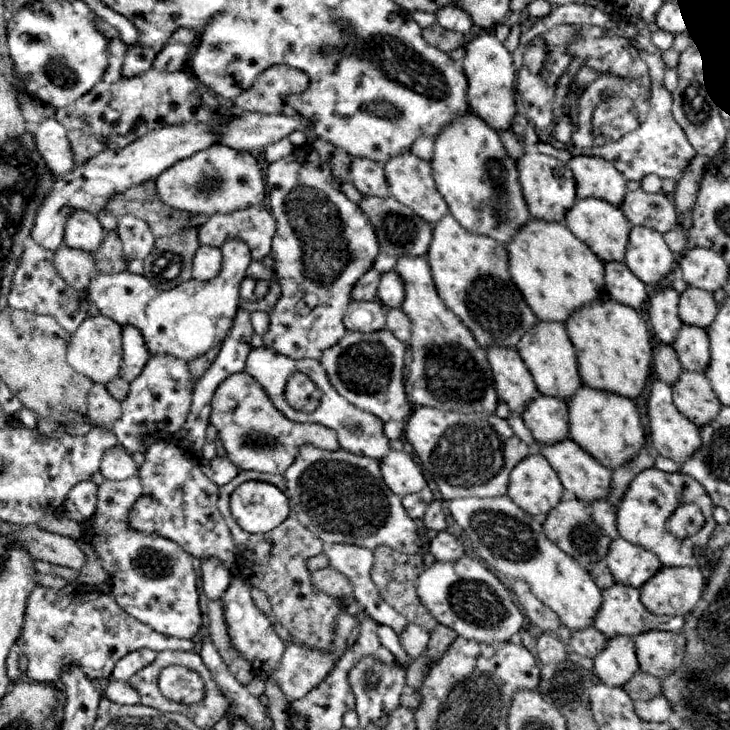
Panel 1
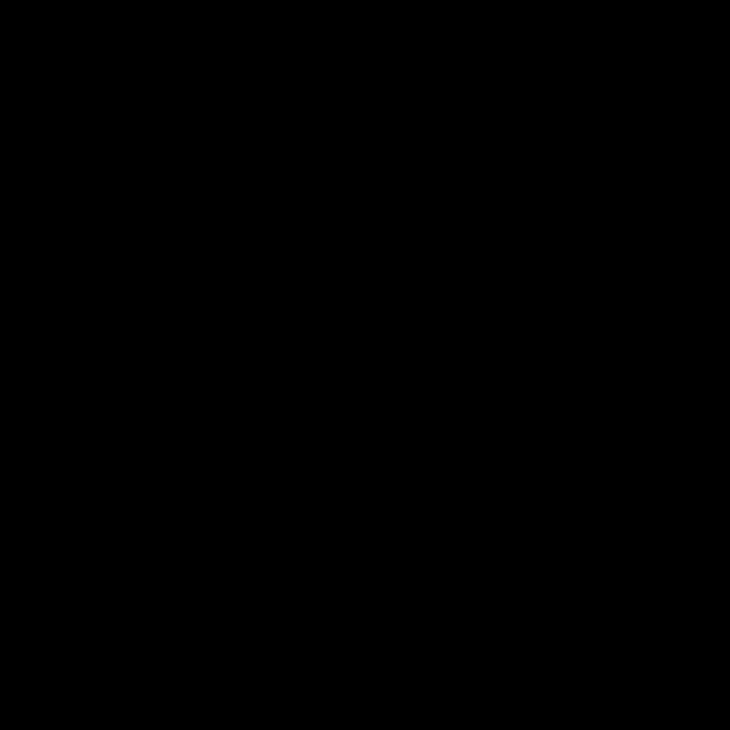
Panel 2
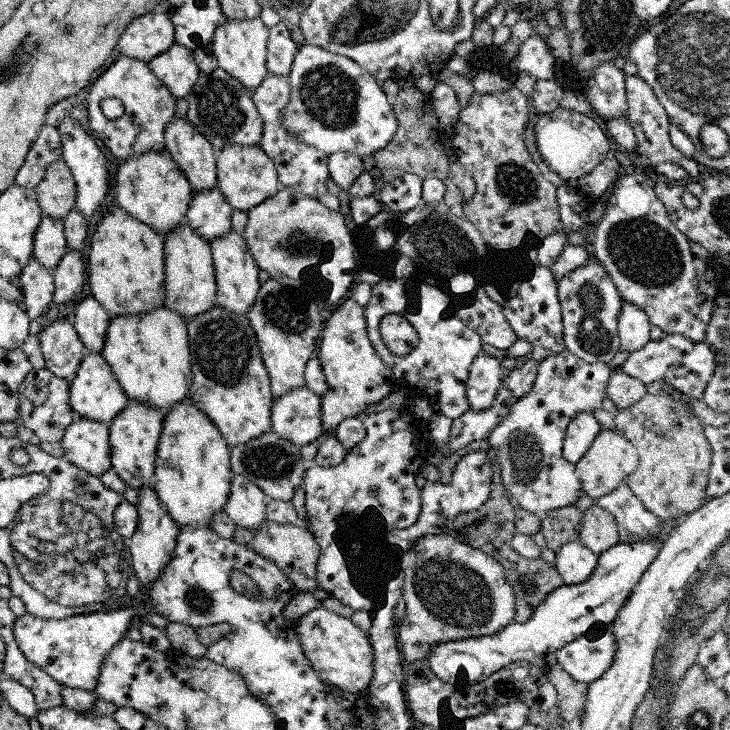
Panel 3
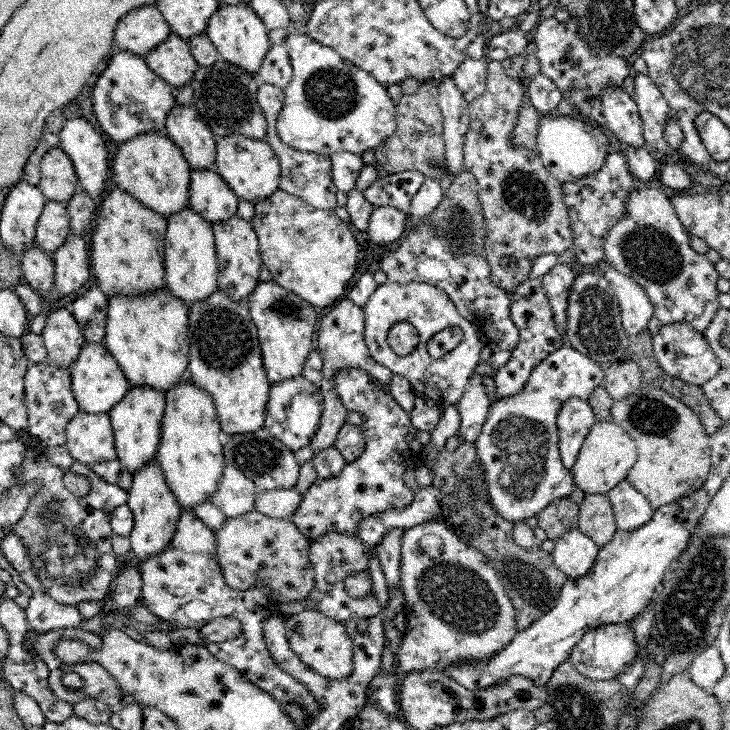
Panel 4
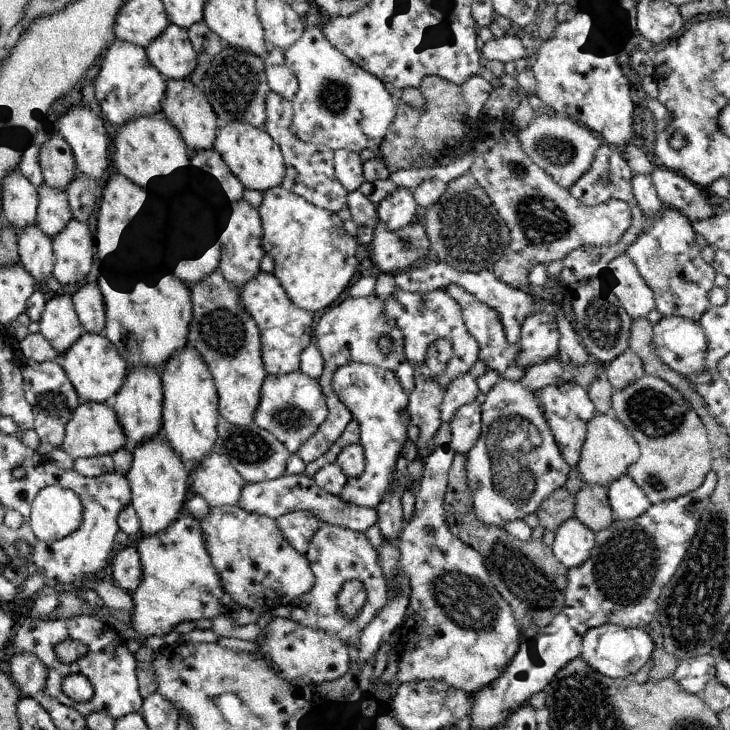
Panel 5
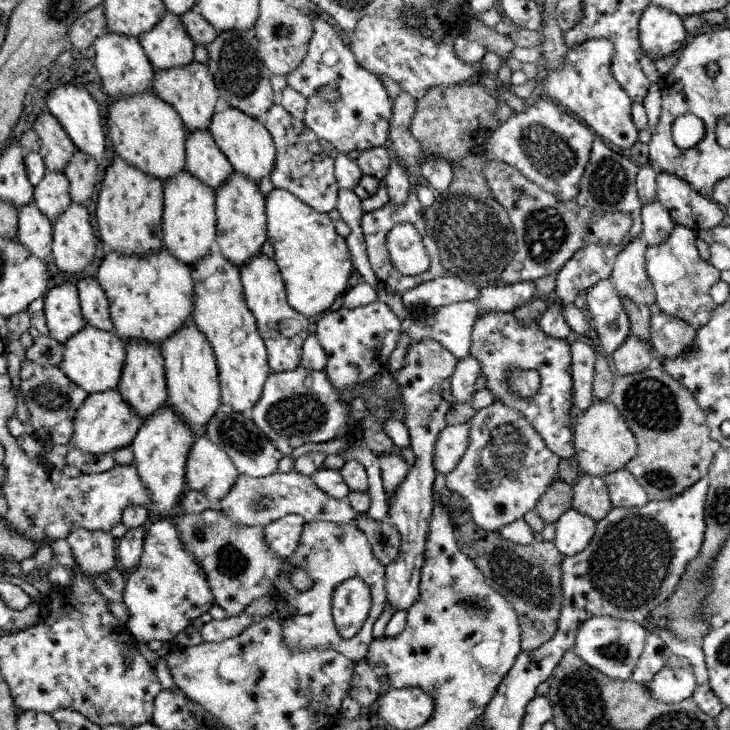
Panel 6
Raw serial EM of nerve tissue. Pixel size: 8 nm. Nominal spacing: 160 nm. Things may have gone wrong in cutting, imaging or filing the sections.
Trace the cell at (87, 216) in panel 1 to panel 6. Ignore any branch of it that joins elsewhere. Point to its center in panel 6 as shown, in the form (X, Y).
(574, 532)

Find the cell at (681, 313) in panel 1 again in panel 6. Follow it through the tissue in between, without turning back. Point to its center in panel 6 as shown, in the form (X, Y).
(35, 230)

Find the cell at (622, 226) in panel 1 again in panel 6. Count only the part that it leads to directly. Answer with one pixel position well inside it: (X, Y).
(94, 360)

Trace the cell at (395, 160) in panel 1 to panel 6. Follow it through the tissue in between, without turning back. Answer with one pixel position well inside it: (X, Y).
(210, 471)

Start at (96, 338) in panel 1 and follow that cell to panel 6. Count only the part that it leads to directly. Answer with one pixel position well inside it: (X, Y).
(604, 442)

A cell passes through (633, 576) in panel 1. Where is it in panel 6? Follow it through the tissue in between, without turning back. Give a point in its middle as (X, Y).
(170, 46)

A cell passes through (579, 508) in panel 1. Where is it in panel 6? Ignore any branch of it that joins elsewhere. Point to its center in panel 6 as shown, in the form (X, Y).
(243, 78)

